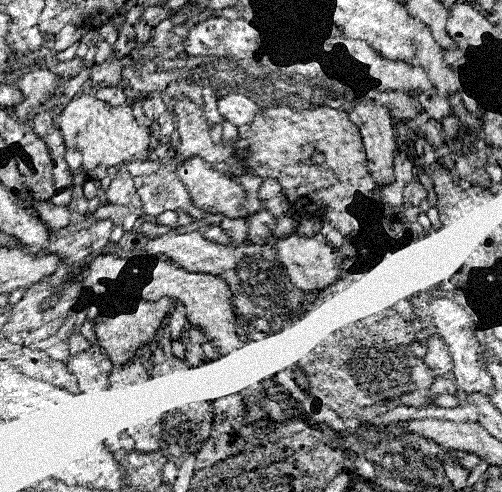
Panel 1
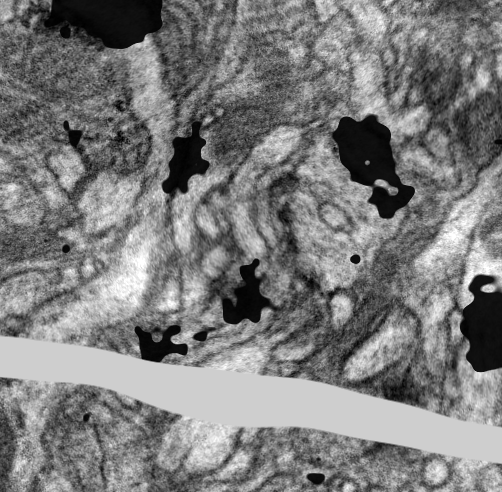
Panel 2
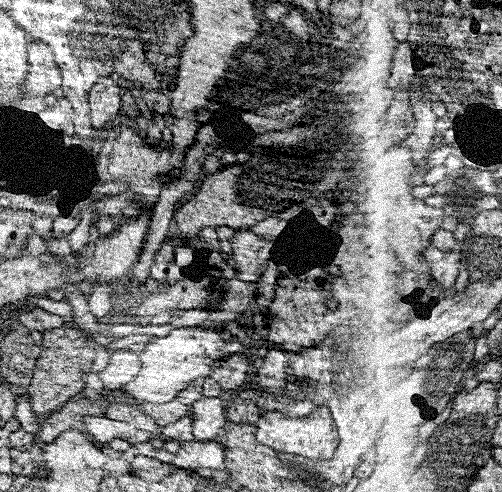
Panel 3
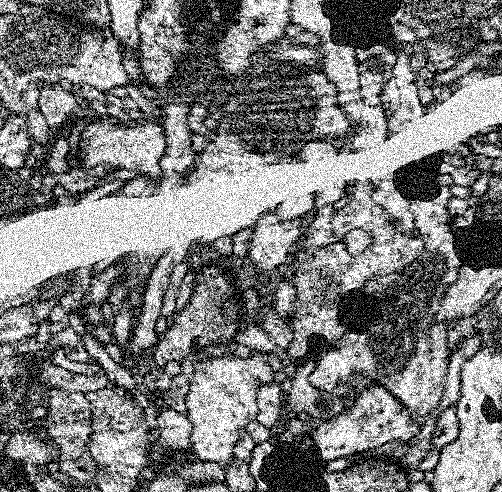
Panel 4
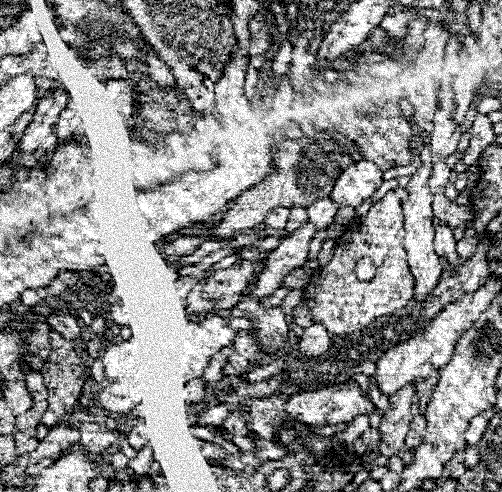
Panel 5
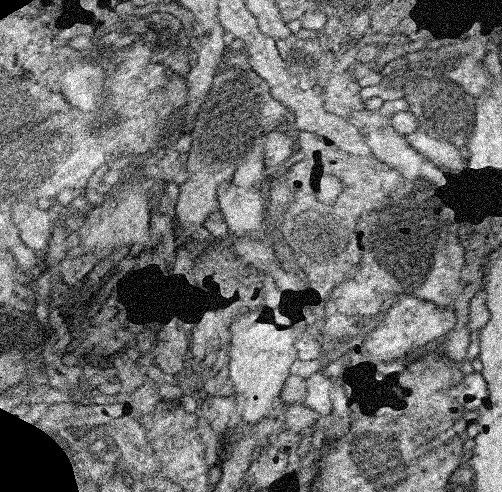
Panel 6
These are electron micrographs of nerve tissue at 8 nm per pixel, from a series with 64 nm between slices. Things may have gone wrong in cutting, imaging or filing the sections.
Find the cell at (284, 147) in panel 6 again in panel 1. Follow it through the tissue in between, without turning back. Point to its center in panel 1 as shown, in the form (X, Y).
(310, 262)

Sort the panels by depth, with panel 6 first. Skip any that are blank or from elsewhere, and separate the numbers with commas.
6, 4, 3, 2, 5, 1

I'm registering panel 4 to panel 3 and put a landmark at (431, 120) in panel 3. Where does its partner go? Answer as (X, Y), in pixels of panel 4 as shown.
(401, 51)

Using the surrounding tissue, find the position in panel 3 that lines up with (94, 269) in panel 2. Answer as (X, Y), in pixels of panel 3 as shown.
(87, 232)

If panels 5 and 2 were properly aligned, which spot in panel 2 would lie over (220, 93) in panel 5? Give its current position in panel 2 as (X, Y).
(139, 105)

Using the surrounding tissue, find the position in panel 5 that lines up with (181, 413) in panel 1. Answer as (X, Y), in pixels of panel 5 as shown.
(158, 116)

